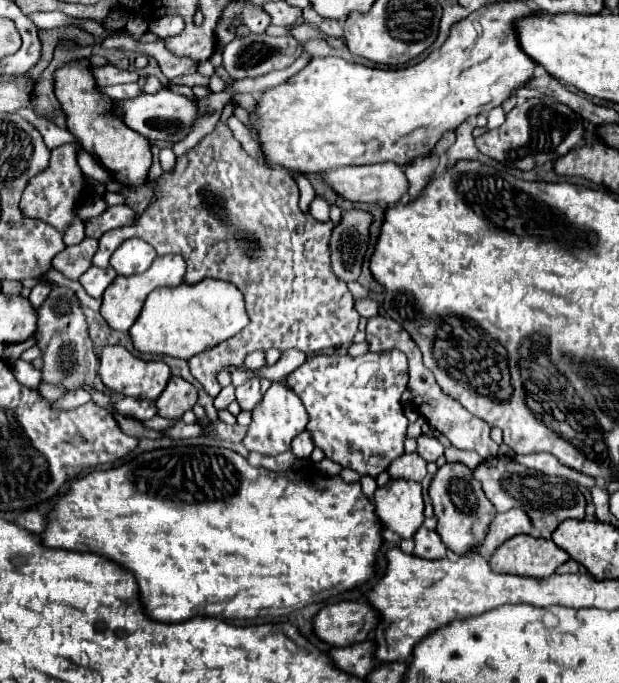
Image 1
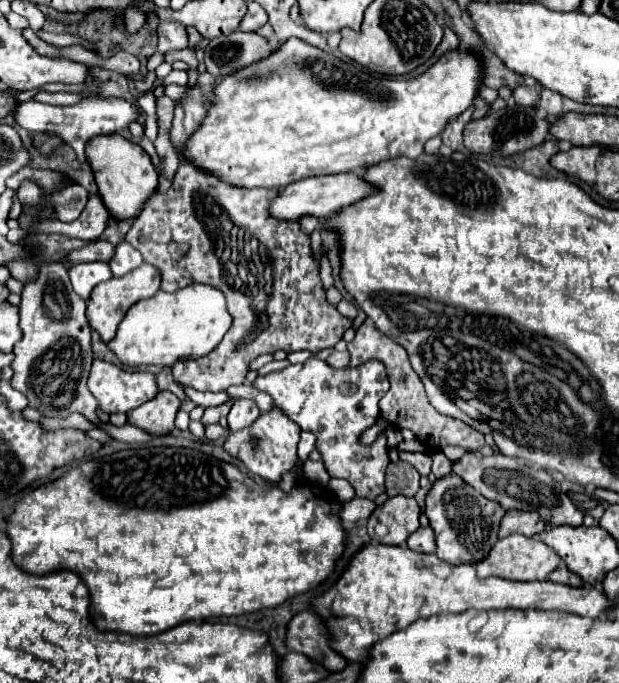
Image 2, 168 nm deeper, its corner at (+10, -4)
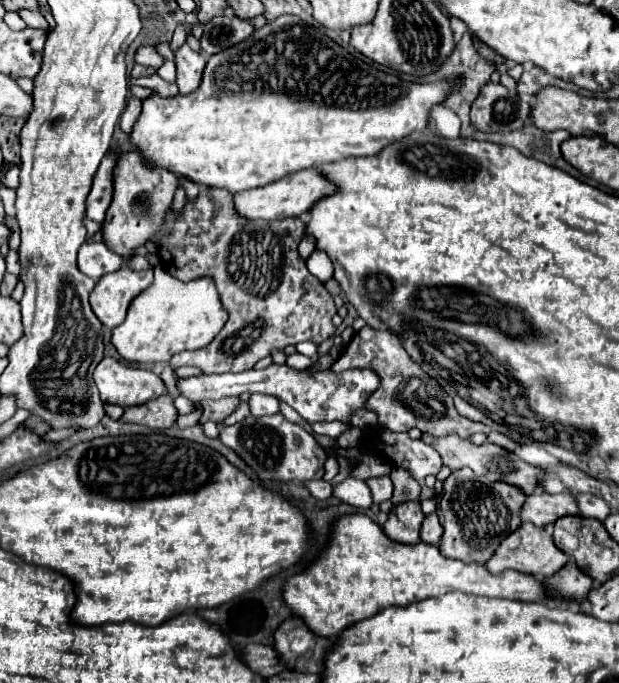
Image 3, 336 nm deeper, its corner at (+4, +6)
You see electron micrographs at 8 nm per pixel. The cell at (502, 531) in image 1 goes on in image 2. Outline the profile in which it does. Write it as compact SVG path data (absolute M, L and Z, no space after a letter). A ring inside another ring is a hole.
M508 510L500 524L500 538L508 536L512 532L534 536L534 534L544 532L546 528L548 528L548 524L534 510Z

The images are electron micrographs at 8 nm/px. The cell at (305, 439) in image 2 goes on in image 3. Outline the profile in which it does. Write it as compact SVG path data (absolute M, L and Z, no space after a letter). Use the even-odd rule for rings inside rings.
M316 422L316 424L312 424L314 434L318 434L318 436L330 436L330 438L340 436L348 428L350 426L348 424L342 424L342 422Z

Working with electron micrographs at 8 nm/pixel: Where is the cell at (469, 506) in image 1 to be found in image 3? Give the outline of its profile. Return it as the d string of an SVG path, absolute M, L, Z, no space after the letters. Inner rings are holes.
M460 468L444 480L444 488L438 494L438 516L444 528L440 552L446 558L456 558L462 562L488 562L500 542L520 526L520 508L526 496L506 484L490 482L486 478L474 476L470 468Z

